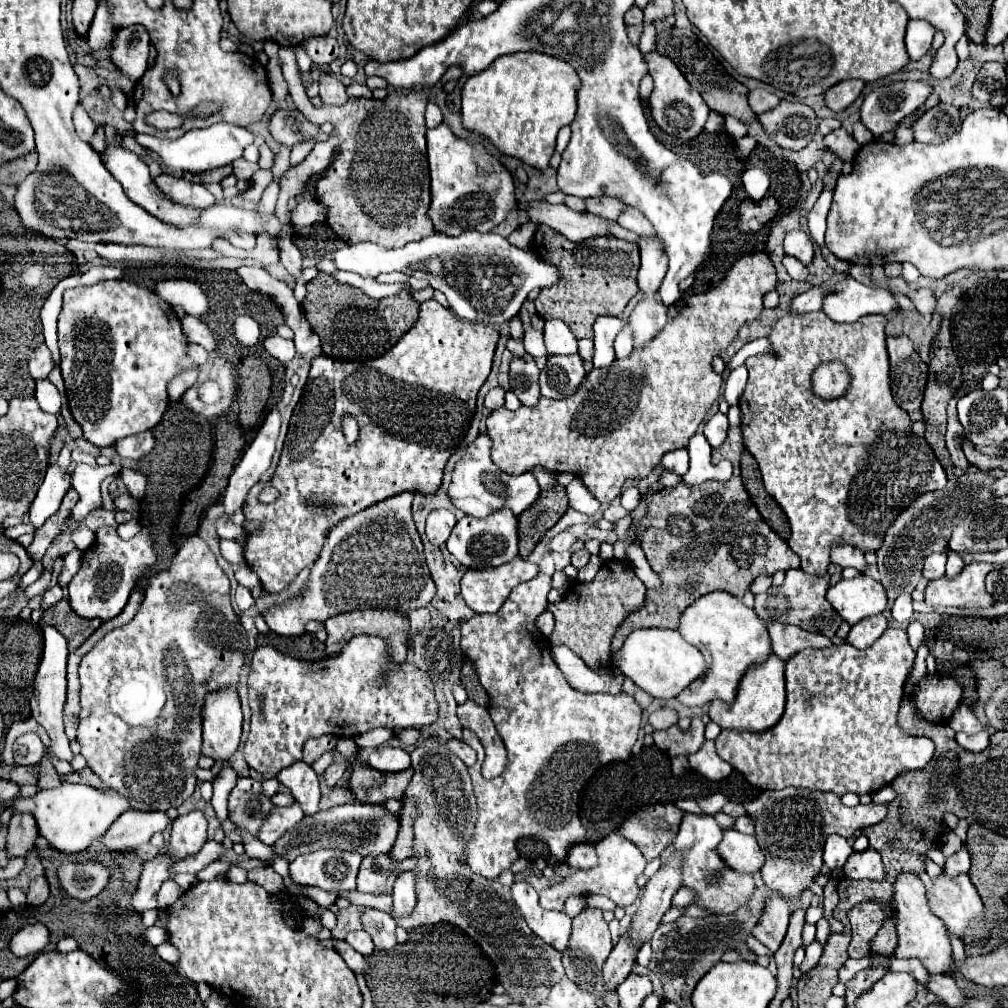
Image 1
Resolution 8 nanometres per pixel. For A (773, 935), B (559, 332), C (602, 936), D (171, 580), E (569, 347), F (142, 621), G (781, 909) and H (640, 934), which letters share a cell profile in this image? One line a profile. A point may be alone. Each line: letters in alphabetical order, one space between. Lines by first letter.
A G
B E
C
D F
H

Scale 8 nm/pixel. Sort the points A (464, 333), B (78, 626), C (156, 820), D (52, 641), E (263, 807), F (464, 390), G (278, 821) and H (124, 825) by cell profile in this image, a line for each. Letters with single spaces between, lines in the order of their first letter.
A F
B
C H
D
E
G

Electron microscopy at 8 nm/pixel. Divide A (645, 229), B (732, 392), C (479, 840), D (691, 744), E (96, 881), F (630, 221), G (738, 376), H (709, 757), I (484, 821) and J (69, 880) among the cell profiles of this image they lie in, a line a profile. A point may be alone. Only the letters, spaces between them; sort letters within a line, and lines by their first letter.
A F
B G
C I
D
E J
H

